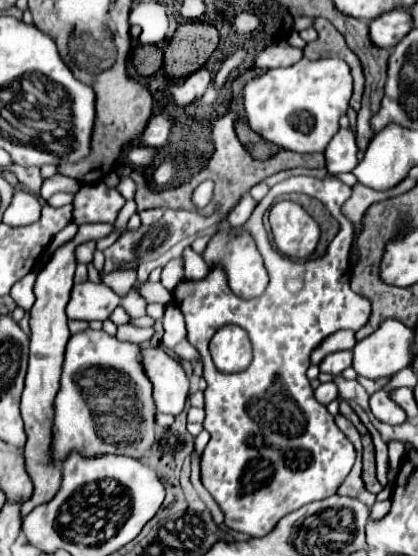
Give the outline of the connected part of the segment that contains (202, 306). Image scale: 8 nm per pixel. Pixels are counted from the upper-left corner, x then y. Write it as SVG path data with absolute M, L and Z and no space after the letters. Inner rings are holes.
M291 176L279 184L275 184L269 194L257 204L251 218L235 228L237 232L249 232L265 260L265 268L269 272L269 286L263 296L255 300L243 300L235 296L229 288L227 274L221 266L213 266L203 280L183 280L173 290L173 300L183 310L185 326L187 326L187 340L201 352L205 364L205 422L203 428L209 430L211 440L203 450L201 456L201 482L221 506L225 514L225 526L231 530L249 534L249 536L265 536L273 530L273 526L287 514L295 512L303 504L329 498L337 492L343 484L347 474L355 462L355 448L351 440L337 428L333 416L327 412L323 404L313 398L313 388L305 376L309 368L309 354L311 350L335 330L359 330L367 324L371 316L371 304L367 298L357 296L349 288L351 280L351 262L349 262L349 248L353 238L353 226L341 214L343 202L351 198L351 188L343 184L339 178L311 178L311 176ZM287 192L301 192L313 196L325 204L325 208L333 214L339 222L339 234L331 240L327 252L321 258L313 258L307 262L291 262L287 256L279 254L271 248L271 242L263 228L263 214L273 204L275 196ZM297 280L301 284L299 290L291 290L291 282ZM223 324L237 324L247 330L251 344L253 344L253 362L245 372L237 374L223 374L215 368L211 354L209 354L209 340Z

